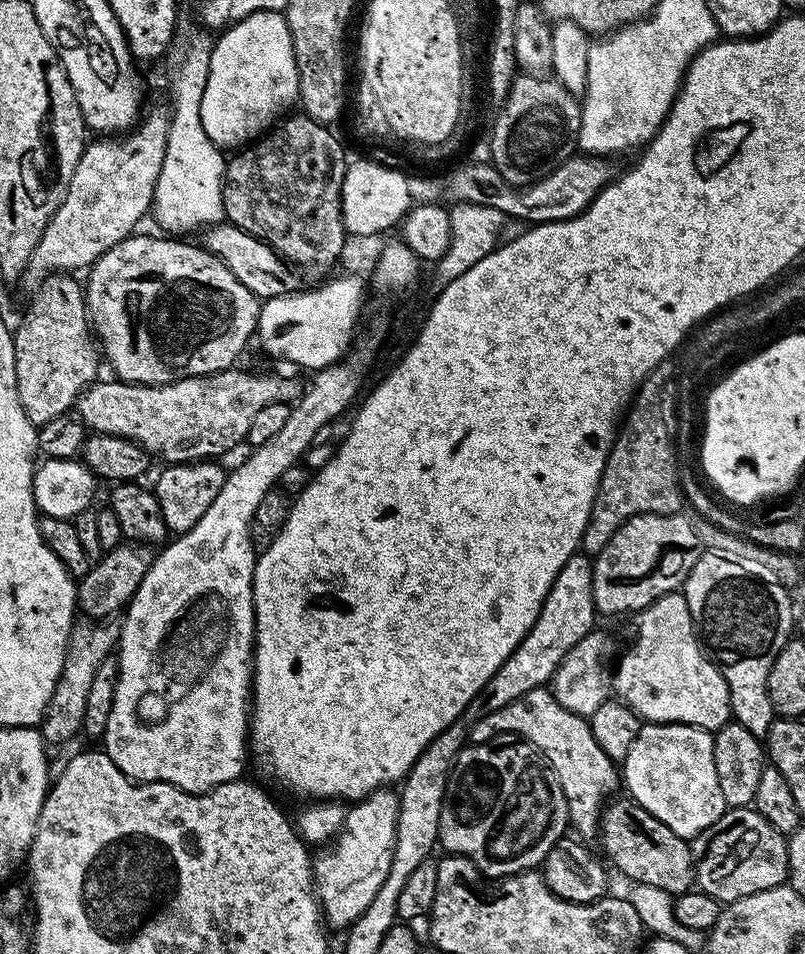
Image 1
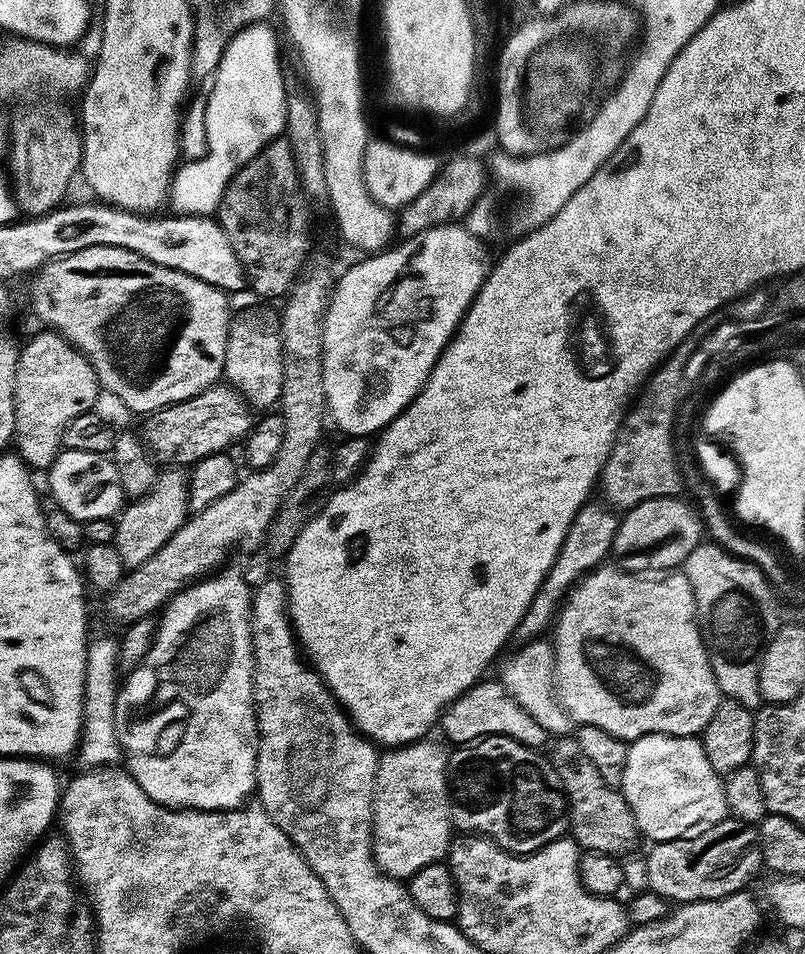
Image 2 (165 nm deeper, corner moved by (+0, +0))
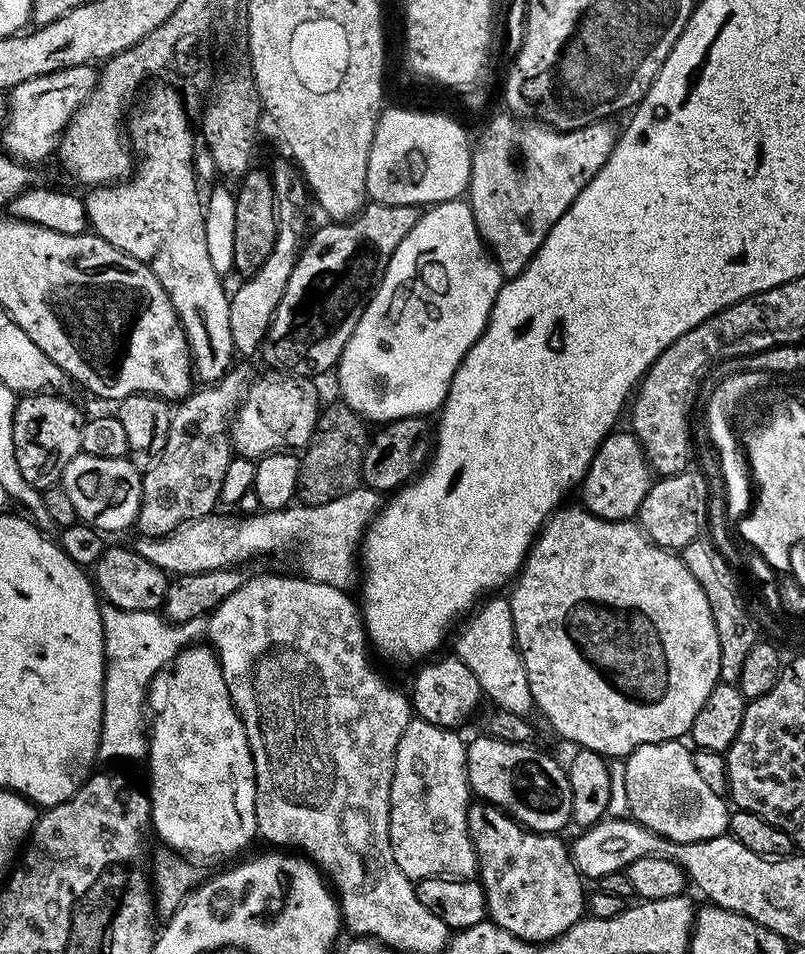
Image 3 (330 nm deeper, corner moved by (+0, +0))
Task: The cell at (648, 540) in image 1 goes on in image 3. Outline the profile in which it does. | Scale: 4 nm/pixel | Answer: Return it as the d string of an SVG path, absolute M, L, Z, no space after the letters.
M699 470L659 477L646 498L642 498L638 513L639 526L659 548L682 550L705 531L708 522L708 499L707 480Z

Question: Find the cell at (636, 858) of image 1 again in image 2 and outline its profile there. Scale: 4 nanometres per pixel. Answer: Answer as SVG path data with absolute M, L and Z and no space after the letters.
M575 735L557 737L549 747L548 757L567 794L569 835L581 851L610 853L615 856L633 853L637 849L635 846L638 838L640 839L633 811L623 793L617 787L605 783L591 764L590 758L582 754Z

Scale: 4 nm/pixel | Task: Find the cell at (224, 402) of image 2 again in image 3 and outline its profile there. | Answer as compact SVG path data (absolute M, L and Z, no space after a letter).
M283 374L267 375L249 383L230 421L233 453L253 462L268 452L307 448L316 432L316 423L322 411L322 399L316 389L315 379Z

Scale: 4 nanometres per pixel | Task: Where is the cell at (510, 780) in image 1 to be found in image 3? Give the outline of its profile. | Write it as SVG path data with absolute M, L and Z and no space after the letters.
M480 734L477 740L469 739L466 744L468 786L473 797L498 806L517 820L521 828L556 834L564 823L567 825L572 819L568 774L563 763L559 764L554 757L531 746L528 742L496 740L487 734Z

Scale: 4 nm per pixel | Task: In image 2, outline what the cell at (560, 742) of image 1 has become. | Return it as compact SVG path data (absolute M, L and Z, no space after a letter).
M481 679L480 683L466 689L445 708L438 721L439 731L444 731L445 738L452 746L473 744L485 736L505 736L522 742L527 748L543 749L550 740L548 733L538 726L538 722L534 722L534 718L530 718L530 714L526 714L526 710L522 710L522 706L518 706L518 702L514 702L514 698L500 685L499 679L488 679Z

